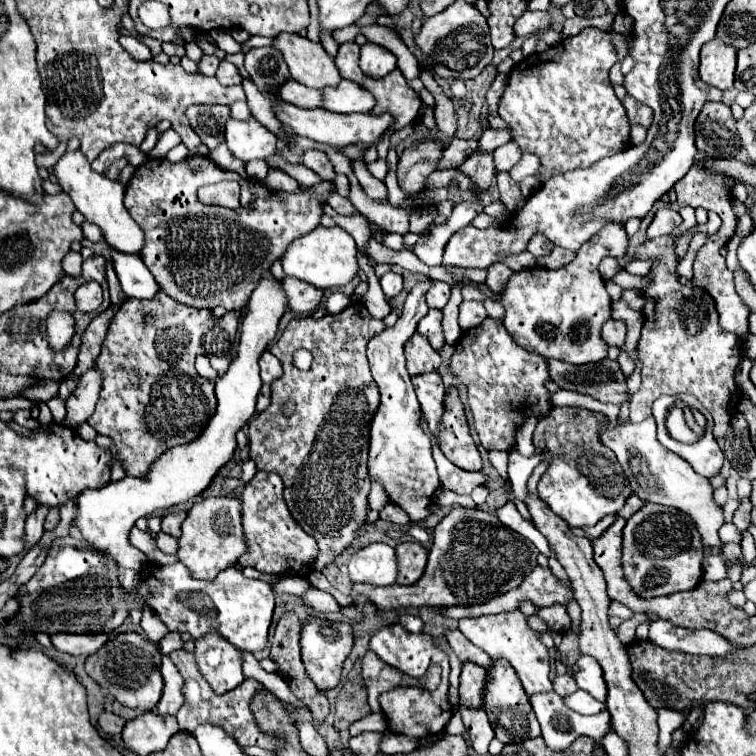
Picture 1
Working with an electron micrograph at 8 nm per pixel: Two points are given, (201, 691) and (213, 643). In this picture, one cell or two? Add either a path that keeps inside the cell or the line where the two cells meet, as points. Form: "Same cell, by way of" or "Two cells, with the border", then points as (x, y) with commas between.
Two cells, with the border (192, 652), (195, 655), (198, 671), (217, 694), (225, 694), (225, 692), (238, 688), (246, 679)

